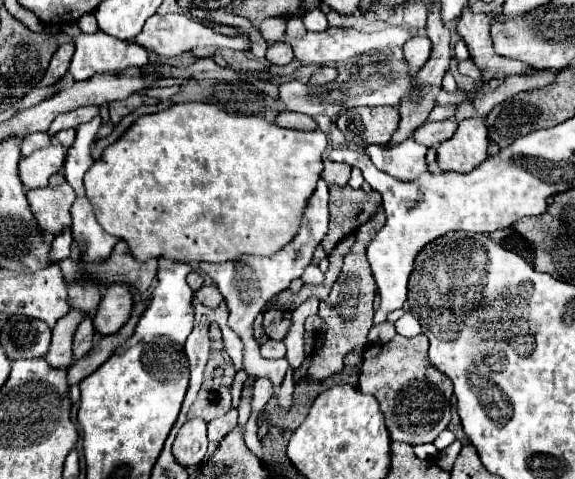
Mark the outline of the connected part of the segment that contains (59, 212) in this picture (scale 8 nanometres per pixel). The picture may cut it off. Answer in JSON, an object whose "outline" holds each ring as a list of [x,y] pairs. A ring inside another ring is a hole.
{"outline":[[[63,174],[51,176],[47,188],[27,190],[27,200],[43,232],[61,234],[65,226],[71,226],[71,204],[75,202],[75,192],[63,178]]]}

